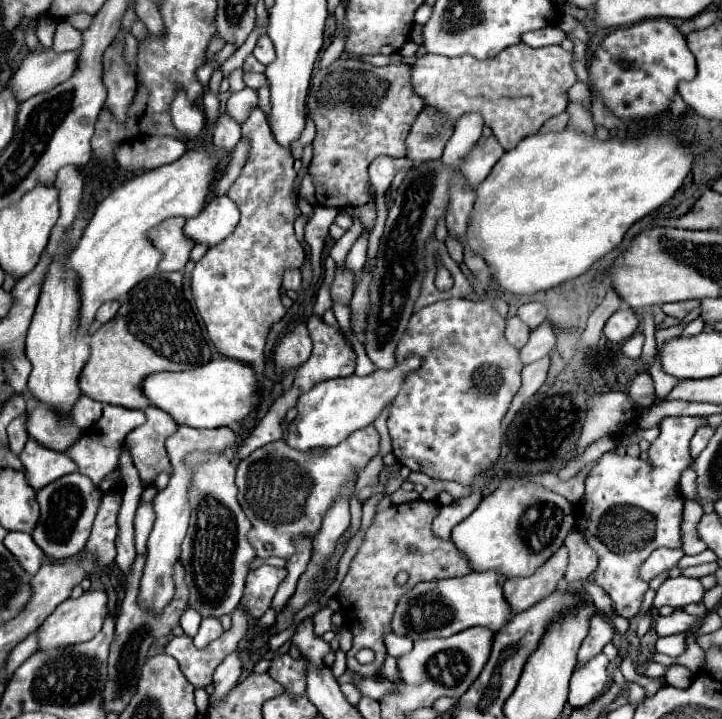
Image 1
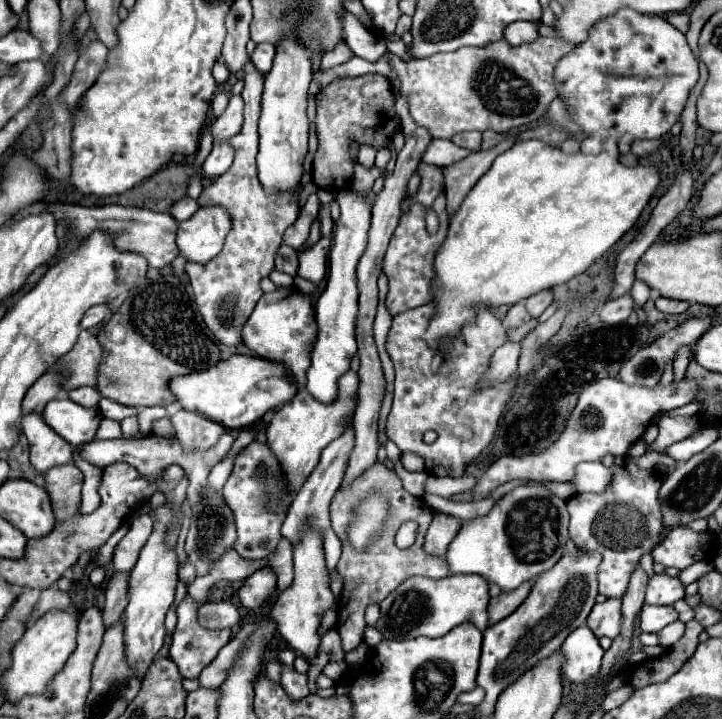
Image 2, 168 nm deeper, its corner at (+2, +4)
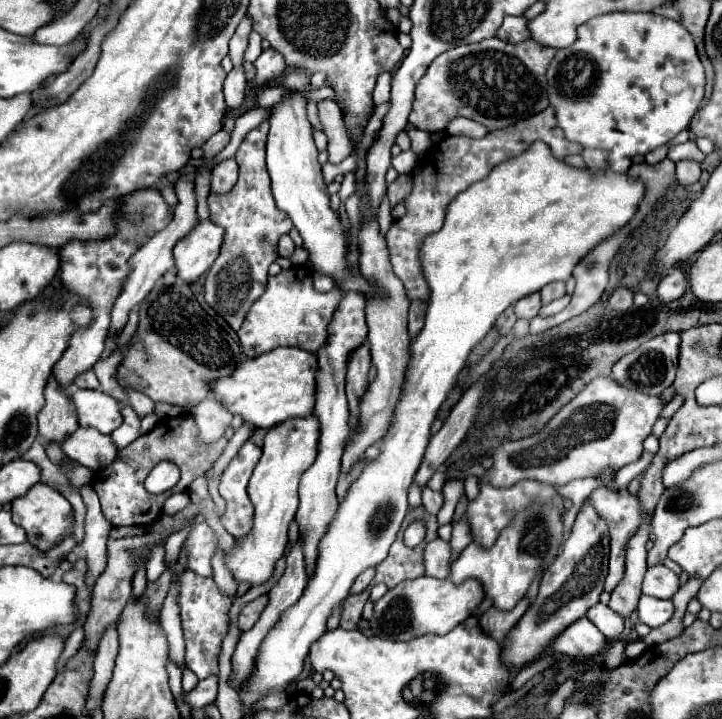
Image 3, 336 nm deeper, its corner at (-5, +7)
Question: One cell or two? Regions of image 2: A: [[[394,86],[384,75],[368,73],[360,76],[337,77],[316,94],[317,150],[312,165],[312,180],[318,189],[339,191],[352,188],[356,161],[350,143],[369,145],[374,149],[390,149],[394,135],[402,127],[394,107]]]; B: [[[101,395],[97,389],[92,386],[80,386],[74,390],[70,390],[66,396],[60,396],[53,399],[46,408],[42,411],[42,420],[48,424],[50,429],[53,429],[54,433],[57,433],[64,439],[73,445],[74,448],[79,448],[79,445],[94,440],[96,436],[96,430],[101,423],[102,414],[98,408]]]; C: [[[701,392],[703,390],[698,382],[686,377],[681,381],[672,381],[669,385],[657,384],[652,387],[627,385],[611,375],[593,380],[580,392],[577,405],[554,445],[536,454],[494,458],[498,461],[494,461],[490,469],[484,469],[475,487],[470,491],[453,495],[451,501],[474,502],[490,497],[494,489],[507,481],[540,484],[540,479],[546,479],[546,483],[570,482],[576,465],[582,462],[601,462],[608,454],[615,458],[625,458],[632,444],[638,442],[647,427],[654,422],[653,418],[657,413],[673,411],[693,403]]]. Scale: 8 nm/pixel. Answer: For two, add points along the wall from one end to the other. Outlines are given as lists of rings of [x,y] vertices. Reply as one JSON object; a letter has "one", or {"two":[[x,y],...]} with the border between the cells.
{"A":"one","B":{"two":[[65,396],[86,408],[97,408]]},"C":"one"}

